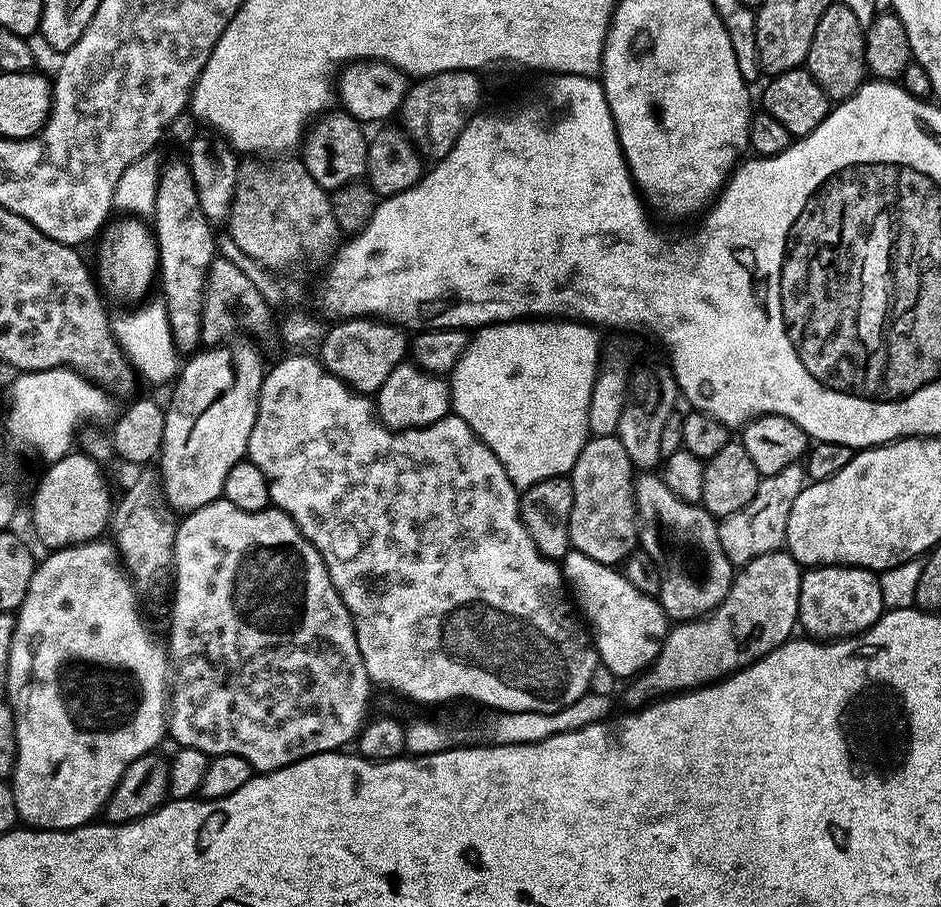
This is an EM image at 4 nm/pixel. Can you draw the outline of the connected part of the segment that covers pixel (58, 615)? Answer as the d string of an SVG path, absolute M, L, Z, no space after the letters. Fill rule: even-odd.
M101 538L98 540L87 540L84 544L75 544L69 548L58 548L47 553L45 560L41 559L36 565L34 574L30 578L30 586L26 590L26 598L22 601L18 611L15 613L16 625L14 626L14 638L10 646L10 662L8 663L8 690L6 693L6 702L12 708L14 714L14 730L16 731L16 741L18 742L18 754L16 755L16 768L12 771L10 777L10 787L12 789L12 797L16 803L16 815L27 827L37 830L47 830L50 832L65 832L67 828L80 828L84 824L93 823L103 813L104 808L108 805L110 794L118 786L118 782L122 778L122 774L130 766L130 762L134 762L138 758L155 753L156 748L160 744L160 739L166 736L166 697L170 692L170 660L166 655L166 648L163 643L156 641L156 636L150 629L144 625L144 620L140 617L140 604L138 599L138 589L134 583L133 577L122 567L119 552L116 545L111 539Z

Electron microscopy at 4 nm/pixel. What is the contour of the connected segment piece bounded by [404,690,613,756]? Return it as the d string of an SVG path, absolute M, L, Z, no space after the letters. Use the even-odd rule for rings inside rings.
M597 690L589 691L582 698L578 698L570 706L562 710L553 712L496 712L488 714L485 720L480 720L477 724L464 724L459 728L456 724L450 724L446 720L408 720L406 724L406 746L405 753L409 756L429 756L444 752L447 748L455 748L461 744L464 746L487 746L490 744L537 744L554 734L563 732L573 732L579 728L585 728L591 724L597 724L599 720L607 720L613 715L612 700L608 696L603 696Z

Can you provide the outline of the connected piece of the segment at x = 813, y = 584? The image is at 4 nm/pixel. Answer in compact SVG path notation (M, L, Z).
M826 564L812 566L800 577L800 619L801 629L805 628L809 637L821 642L842 640L845 636L859 636L886 609L882 602L882 586L879 575L869 568Z

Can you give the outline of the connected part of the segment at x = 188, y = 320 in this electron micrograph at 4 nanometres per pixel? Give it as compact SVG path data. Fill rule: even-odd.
M187 159L172 160L160 172L160 181L154 184L156 190L156 208L151 217L154 223L156 251L158 253L158 278L164 282L164 296L168 309L168 321L177 349L184 354L192 354L201 347L202 306L204 305L204 287L208 277L208 268L218 255L213 225L208 223L206 214L198 202L198 190L194 190L194 178L188 169Z

